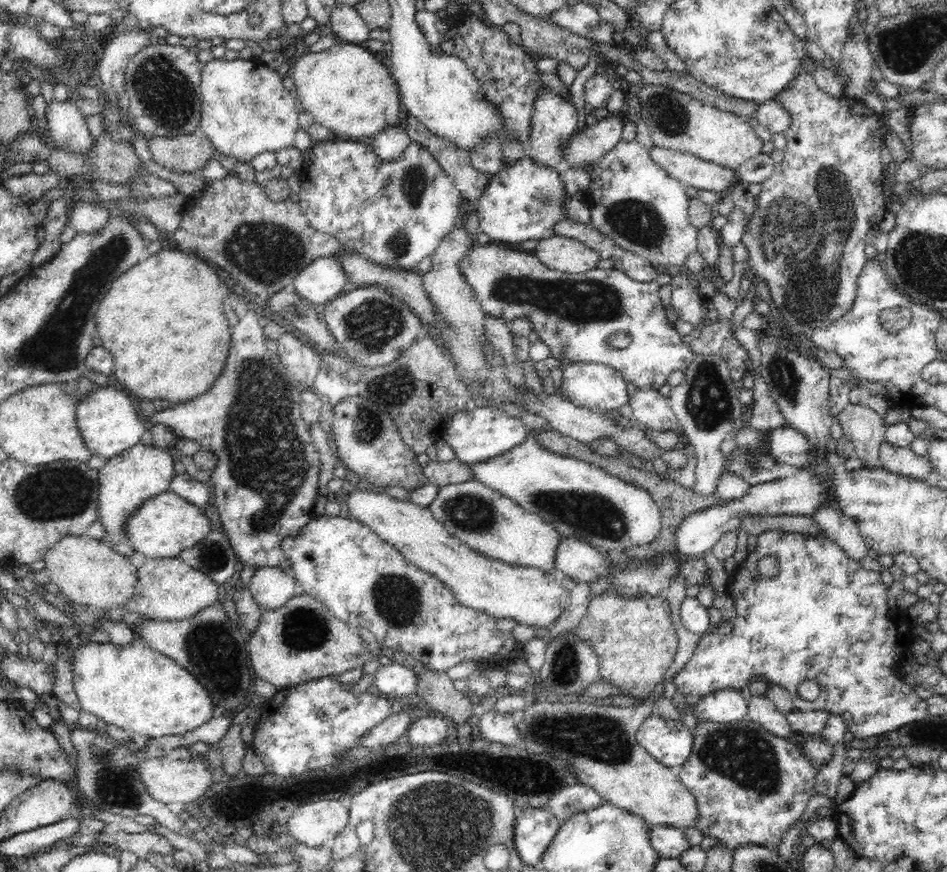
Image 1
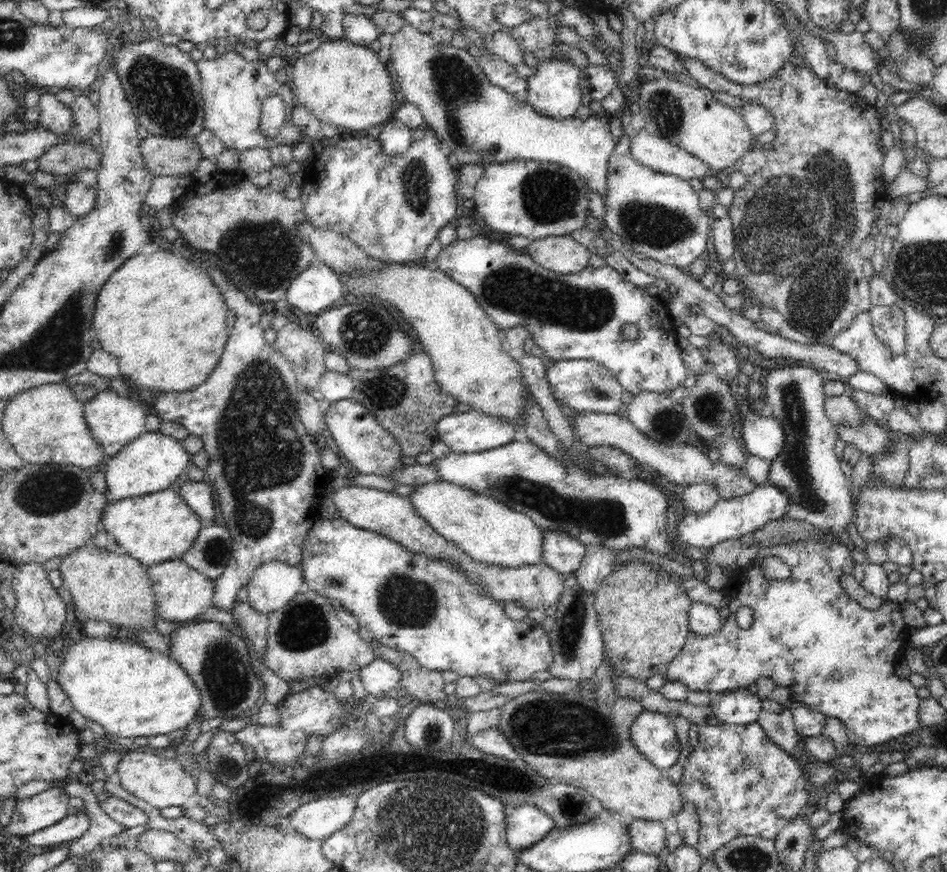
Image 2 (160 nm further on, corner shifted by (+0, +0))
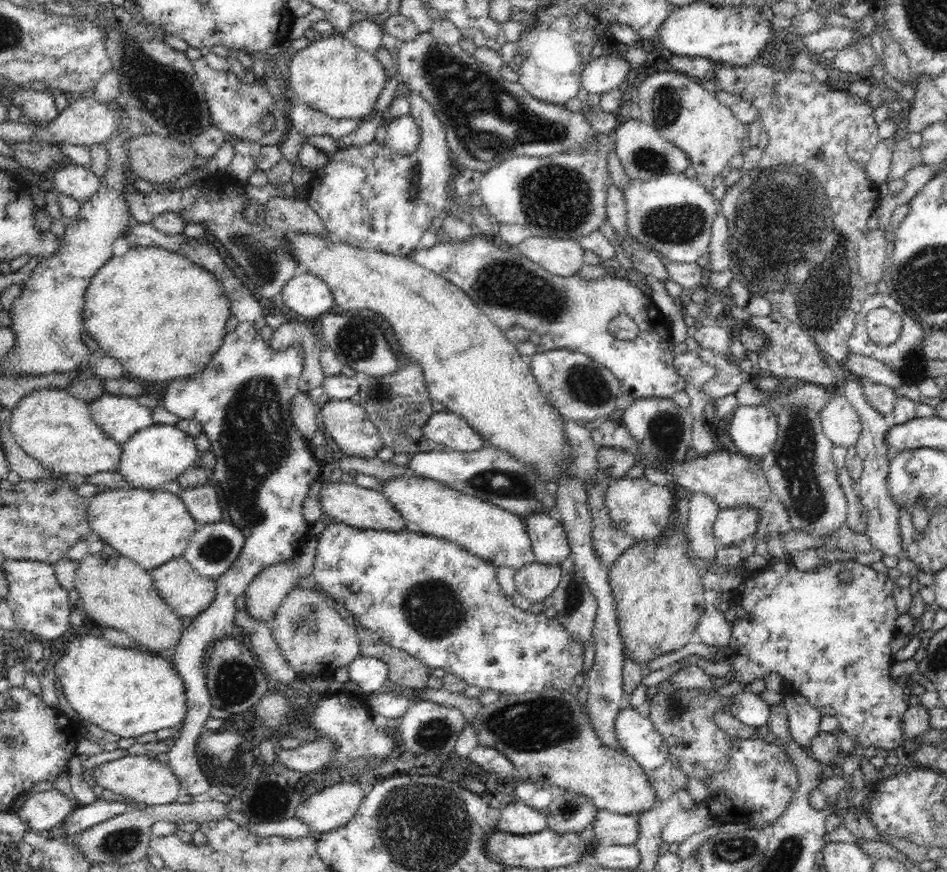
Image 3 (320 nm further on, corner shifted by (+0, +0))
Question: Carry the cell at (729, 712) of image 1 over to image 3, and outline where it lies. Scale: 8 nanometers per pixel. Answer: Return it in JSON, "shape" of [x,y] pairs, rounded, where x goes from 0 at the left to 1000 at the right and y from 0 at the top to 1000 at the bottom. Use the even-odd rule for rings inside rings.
{"shape":[[[786,791],[773,798],[771,819],[785,830],[807,835],[813,826],[814,810],[803,799],[803,796]]]}

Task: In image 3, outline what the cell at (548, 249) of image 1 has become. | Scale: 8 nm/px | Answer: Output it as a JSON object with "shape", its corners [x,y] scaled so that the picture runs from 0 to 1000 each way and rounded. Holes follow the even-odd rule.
{"shape":[[[560,271],[543,286],[587,317],[608,315],[618,302],[609,275]]]}

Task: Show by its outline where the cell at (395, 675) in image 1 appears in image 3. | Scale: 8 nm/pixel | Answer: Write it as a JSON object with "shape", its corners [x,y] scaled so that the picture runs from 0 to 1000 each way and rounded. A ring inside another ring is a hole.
{"shape":[[[380,751],[367,763],[369,786],[383,797],[410,791],[410,765],[401,756]]]}

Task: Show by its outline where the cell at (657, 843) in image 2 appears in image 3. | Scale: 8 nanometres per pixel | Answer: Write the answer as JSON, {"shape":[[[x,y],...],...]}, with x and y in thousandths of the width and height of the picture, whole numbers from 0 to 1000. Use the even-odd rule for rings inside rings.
{"shape":[[[631,928],[623,950],[626,954],[626,963],[644,961],[650,969],[671,970],[674,961],[674,937]]]}

